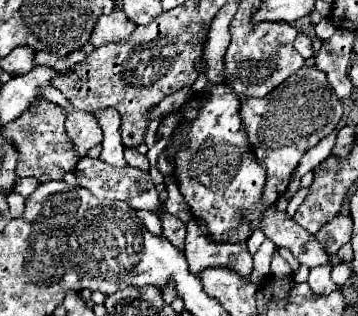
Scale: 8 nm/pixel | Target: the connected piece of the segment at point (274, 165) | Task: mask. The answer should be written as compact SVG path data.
M302 66L302 70L276 86L268 98L242 100L240 118L256 162L266 170L262 206L270 206L286 192L290 176L304 152L316 146L336 128L342 118L342 102L336 98L332 86L328 86L322 70L316 70L314 66Z

